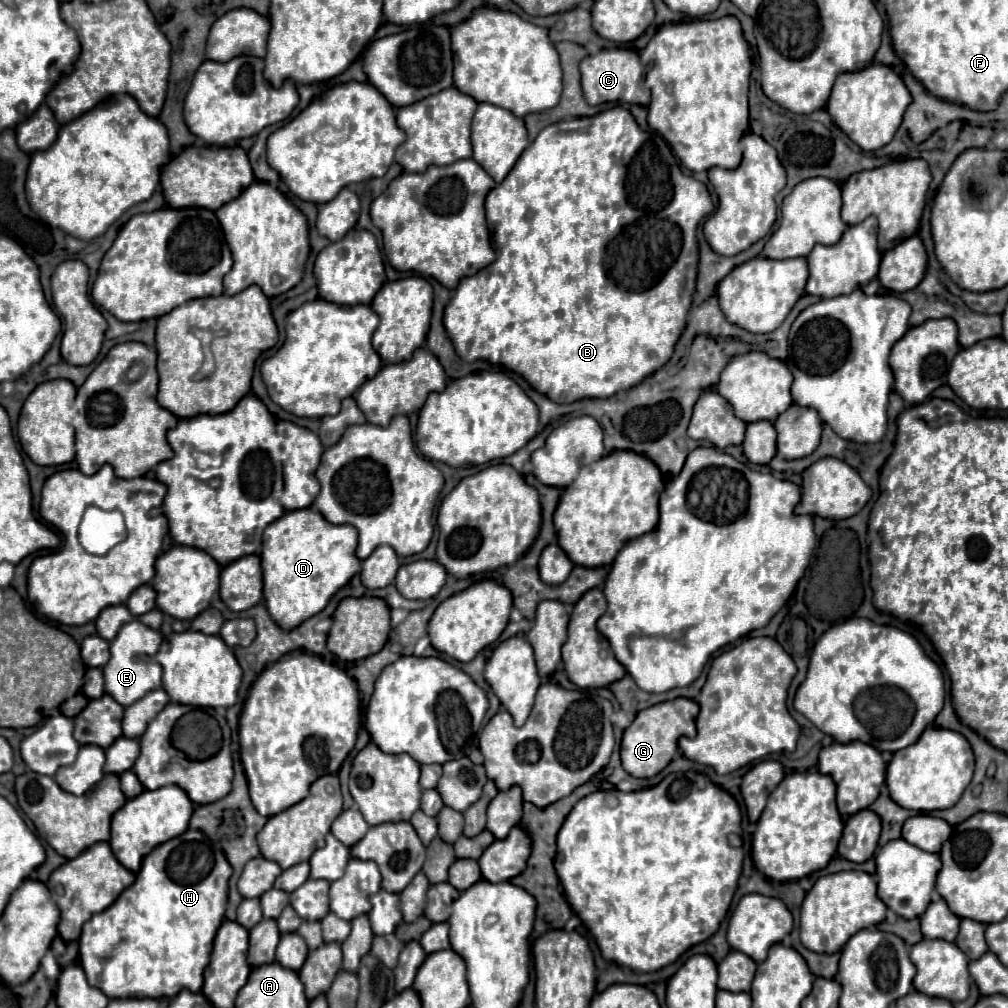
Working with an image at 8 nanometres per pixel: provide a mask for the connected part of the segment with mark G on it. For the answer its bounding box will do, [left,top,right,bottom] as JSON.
[621,698,699,778]

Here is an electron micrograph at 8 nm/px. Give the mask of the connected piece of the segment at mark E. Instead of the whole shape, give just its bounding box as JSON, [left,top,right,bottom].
[103,620,163,706]

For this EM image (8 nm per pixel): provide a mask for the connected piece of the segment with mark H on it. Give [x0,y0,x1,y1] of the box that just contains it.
[79,830,231,998]

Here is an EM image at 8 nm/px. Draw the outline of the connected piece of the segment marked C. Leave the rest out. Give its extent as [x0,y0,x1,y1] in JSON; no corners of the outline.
[581,48,651,106]

